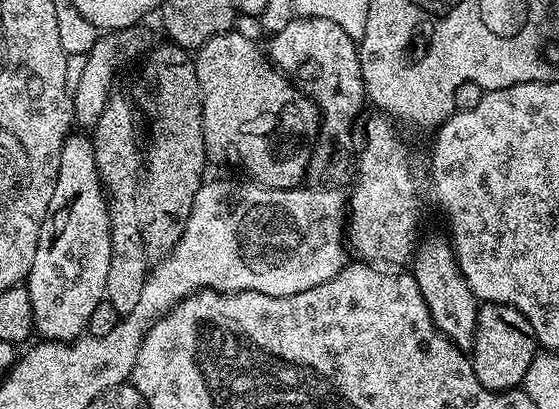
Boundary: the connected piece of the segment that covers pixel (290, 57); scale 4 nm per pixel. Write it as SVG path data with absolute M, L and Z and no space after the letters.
M294 17L289 21L281 32L271 36L272 44L266 47L266 54L272 60L274 66L283 71L305 95L315 101L320 108L320 134L317 138L315 148L312 153L312 160L308 163L307 178L316 185L344 185L349 182L353 172L352 156L352 126L361 118L360 110L366 107L366 92L362 81L362 69L360 68L360 48L357 40L352 39L342 25L334 25L326 17Z

